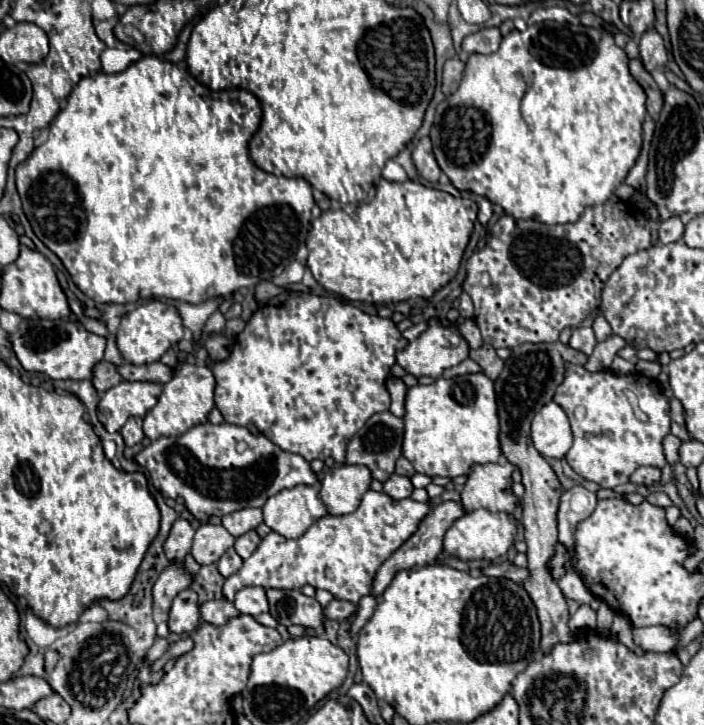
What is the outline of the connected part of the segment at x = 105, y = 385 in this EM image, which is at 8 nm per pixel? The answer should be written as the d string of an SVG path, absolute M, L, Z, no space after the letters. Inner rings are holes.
M98 362L96 366L94 366L94 370L92 370L92 386L96 386L96 390L102 394L102 392L106 392L108 388L112 388L112 386L116 386L122 378L120 378L120 374L116 372L116 366L112 364L112 362Z

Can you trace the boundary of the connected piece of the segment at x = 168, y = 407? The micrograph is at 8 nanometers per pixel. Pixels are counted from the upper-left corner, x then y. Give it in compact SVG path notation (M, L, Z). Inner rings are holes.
M184 362L174 370L172 380L162 386L158 404L144 416L144 434L150 440L160 436L180 436L188 428L206 422L210 410L214 408L214 376L208 366Z

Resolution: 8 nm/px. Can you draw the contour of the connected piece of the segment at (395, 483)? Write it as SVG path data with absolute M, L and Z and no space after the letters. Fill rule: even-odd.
M392 474L386 482L384 482L384 492L394 498L394 500L402 500L402 498L410 498L414 486L410 482L410 478L400 476L400 474Z

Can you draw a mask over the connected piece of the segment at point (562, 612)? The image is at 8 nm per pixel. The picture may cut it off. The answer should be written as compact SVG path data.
M552 342L552 344L520 344L512 350L512 356L506 360L502 374L494 382L496 398L498 398L498 418L500 418L500 446L502 454L510 464L520 468L522 484L526 488L522 500L522 524L526 528L526 544L528 544L528 572L530 576L524 580L524 588L528 590L532 602L536 604L538 618L542 624L542 650L550 650L556 642L572 640L572 632L568 630L568 602L552 578L550 560L556 554L556 514L560 504L562 484L546 458L534 448L530 438L530 422L546 402L552 400L556 386L562 382L564 362L586 364L588 356L580 350L572 350L568 344Z

